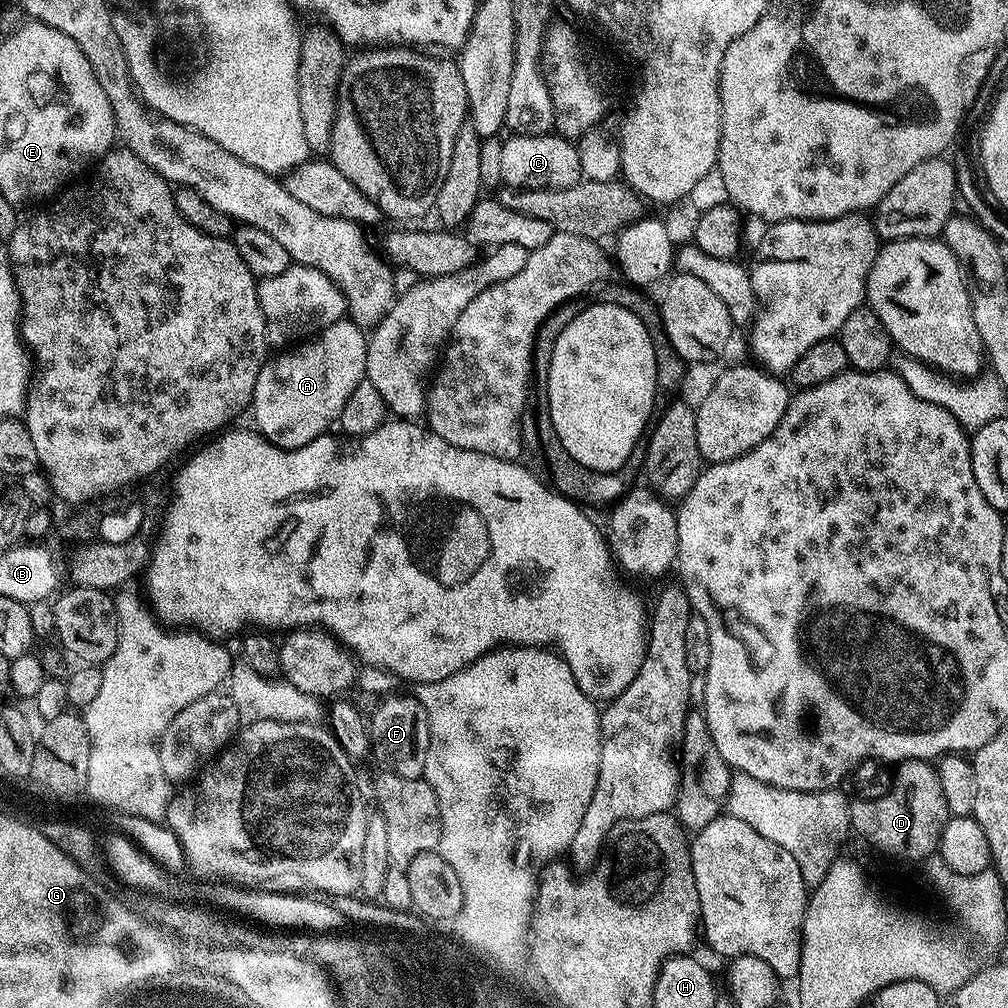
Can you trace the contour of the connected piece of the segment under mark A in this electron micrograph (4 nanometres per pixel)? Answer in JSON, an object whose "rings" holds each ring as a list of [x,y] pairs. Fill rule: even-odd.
{"rings":[[[345,318],[317,333],[312,339],[279,353],[278,358],[265,361],[255,382],[250,405],[255,429],[280,449],[298,449],[308,445],[314,438],[325,435],[331,429],[329,427],[333,427],[339,419],[342,407],[354,392],[355,386],[365,379],[367,346],[365,331]]]}

